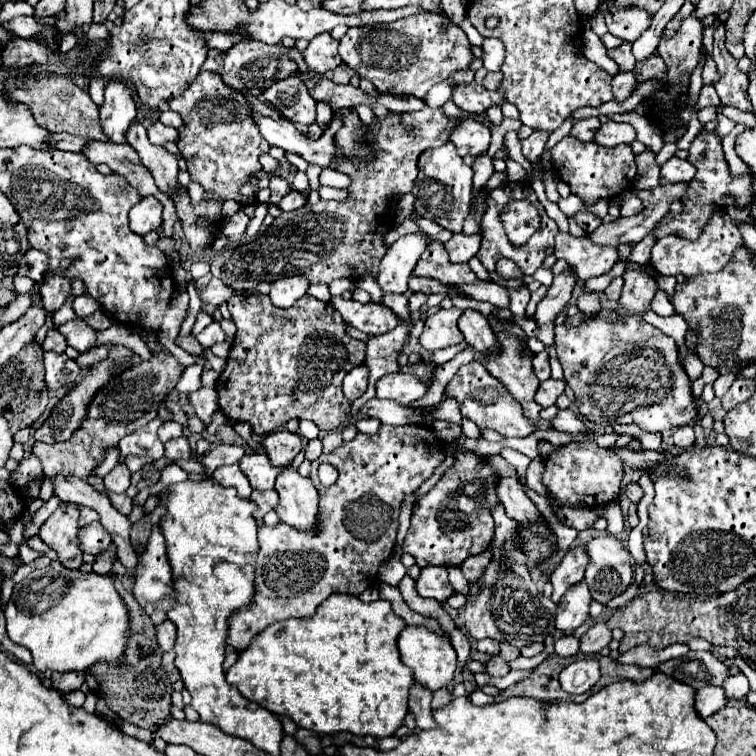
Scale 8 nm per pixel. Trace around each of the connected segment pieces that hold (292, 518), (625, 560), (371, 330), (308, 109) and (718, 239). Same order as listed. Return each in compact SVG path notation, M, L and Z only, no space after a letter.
M285 470L285 472L281 472L281 476L277 476L275 490L279 494L279 504L277 504L275 512L281 518L281 522L285 522L301 532L317 528L317 524L319 524L319 514L317 514L319 512L319 492L309 478L303 478L299 472Z
M605 534L589 540L585 550L589 554L585 582L589 584L593 600L605 604L625 592L633 582L633 558L625 544Z
M331 298L331 306L339 310L343 320L369 334L369 336L379 336L389 330L393 330L399 324L399 316L387 308L385 304L375 304L375 302L355 302L355 300L343 300L343 298Z
M289 76L269 86L263 96L293 124L313 124L317 102L307 90L307 84L299 76Z
M717 210L709 218L709 222L703 226L703 232L697 240L685 240L677 234L659 238L651 252L651 266L663 276L683 274L685 278L705 274L705 272L719 272L733 258L735 250L741 246L743 246L743 236L741 236L737 224L731 220L731 216L727 212Z

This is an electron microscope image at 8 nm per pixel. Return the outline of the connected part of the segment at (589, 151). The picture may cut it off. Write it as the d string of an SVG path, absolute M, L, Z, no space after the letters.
M565 136L551 148L553 166L563 182L571 186L571 192L580 196L587 204L593 204L601 198L619 196L623 190L633 186L635 180L635 156L627 144L615 148L599 146L597 142L581 142L573 136Z

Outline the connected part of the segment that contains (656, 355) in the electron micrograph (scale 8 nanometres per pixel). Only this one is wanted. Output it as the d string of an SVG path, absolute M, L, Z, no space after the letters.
M621 312L625 322L609 324L601 318L587 320L575 328L555 326L555 348L559 362L565 372L565 380L569 388L577 396L579 412L591 422L621 422L621 424L637 424L647 432L663 432L677 426L693 426L695 424L695 402L691 396L691 382L683 368L677 368L677 344L671 336L663 334L659 328L647 324L641 316L629 316Z

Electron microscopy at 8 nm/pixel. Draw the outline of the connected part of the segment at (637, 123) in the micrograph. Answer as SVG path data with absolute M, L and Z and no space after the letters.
M635 111L627 113L610 114L608 117L616 122L624 121L631 124L637 134L637 139L652 150L656 155L661 150L664 142L661 137L661 130L649 118L638 115Z

